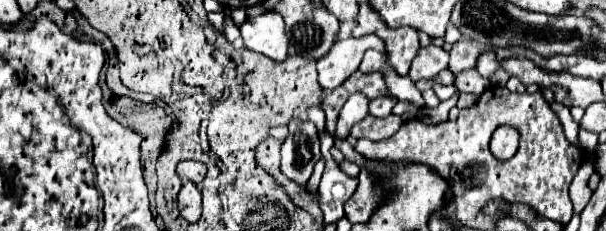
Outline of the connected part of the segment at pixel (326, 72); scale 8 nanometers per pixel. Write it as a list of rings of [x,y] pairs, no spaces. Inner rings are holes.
[[[368,34],[364,38],[338,40],[332,46],[330,54],[318,60],[318,84],[324,90],[338,88],[350,74],[358,70],[364,52],[370,48],[384,52],[384,42],[374,34]]]

